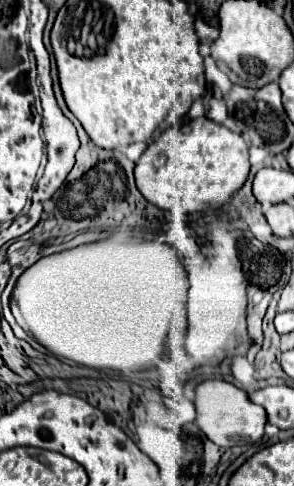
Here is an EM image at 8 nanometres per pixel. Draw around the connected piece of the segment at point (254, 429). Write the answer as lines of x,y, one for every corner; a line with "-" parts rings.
203,380
195,388
195,424
217,446
231,446
231,442
257,442
263,436
267,414
261,406
247,398
247,392
225,380

